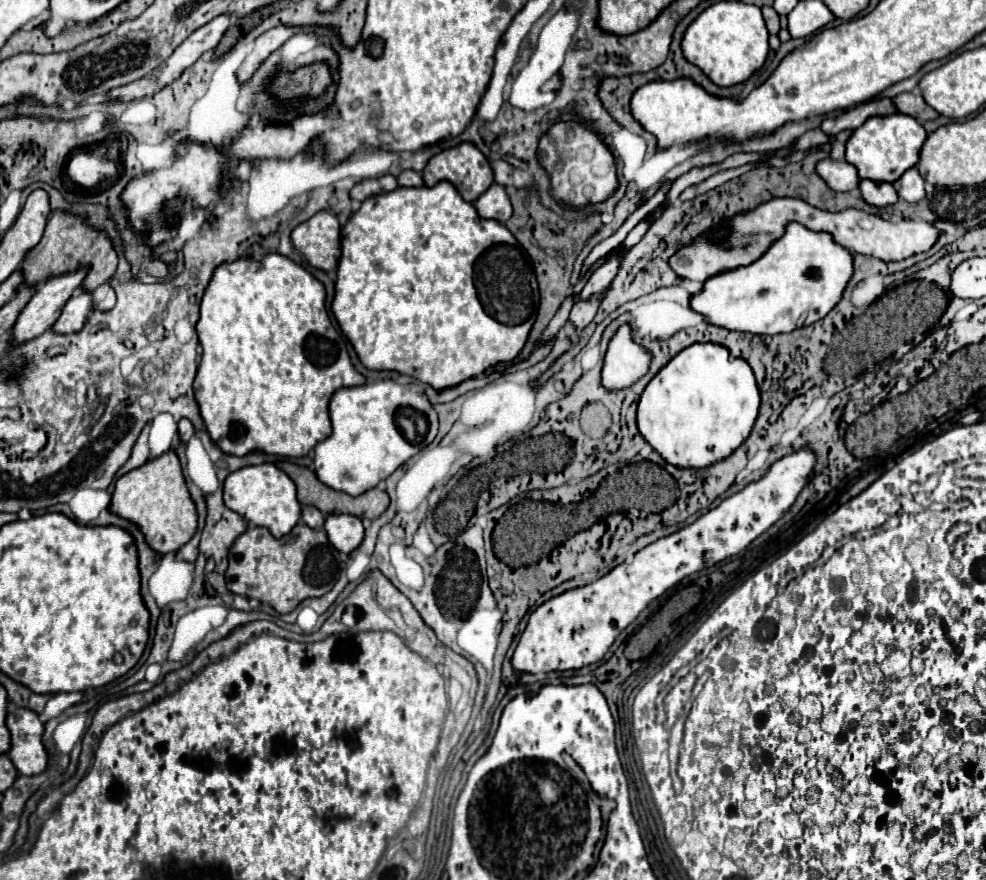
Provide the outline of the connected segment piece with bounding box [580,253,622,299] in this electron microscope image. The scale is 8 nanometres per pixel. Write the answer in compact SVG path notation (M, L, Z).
M608 253L606 263L602 263L598 269L594 269L594 273L590 275L588 283L584 285L580 297L582 297L582 299L588 299L588 297L594 295L594 293L602 293L602 291L610 285L612 277L616 277L616 273L618 273L618 269L620 269L620 261L622 261L622 257Z

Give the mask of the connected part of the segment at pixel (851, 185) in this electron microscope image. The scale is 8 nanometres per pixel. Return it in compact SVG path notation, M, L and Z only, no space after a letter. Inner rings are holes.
M830 157L818 161L816 173L826 181L826 185L834 191L852 191L858 187L860 177L856 167L846 161L834 161Z

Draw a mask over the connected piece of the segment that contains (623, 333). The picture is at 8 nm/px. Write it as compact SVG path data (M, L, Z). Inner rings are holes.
M620 325L608 343L602 367L602 385L608 391L626 389L648 373L652 355L632 337L630 325Z

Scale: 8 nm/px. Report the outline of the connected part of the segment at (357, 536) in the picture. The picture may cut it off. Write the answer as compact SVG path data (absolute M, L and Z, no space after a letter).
M330 513L324 521L324 531L328 535L328 541L342 553L352 553L364 539L364 527L362 521L356 515L344 515L344 513Z

